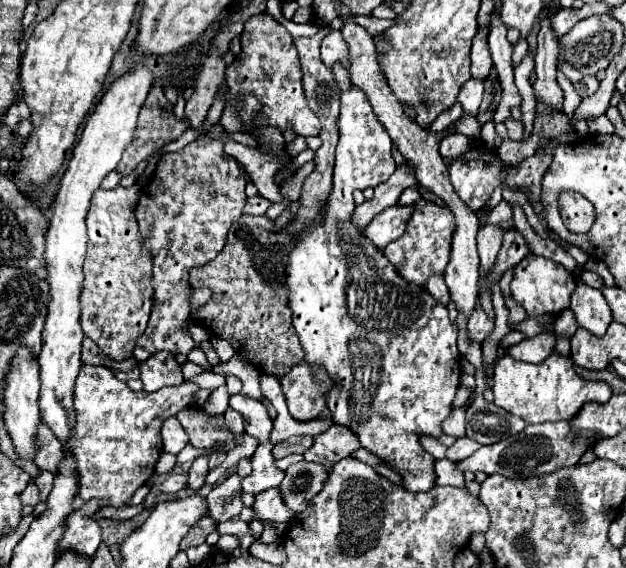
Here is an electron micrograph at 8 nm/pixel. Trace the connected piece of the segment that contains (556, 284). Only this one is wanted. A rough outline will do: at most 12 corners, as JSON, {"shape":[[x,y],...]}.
{"shape":[[528,254],[514,268],[512,298],[528,318],[568,308],[572,276]]}

